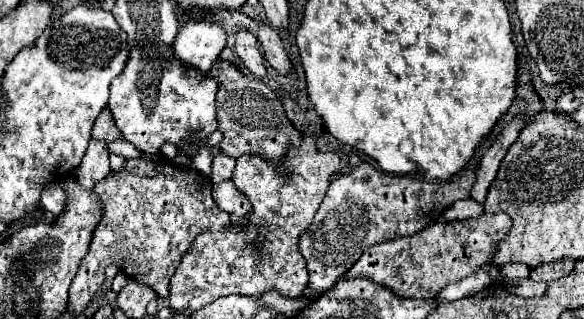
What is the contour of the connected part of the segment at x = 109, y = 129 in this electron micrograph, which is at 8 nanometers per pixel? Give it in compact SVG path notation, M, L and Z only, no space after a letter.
M105 108L103 114L97 118L97 122L95 122L95 126L93 126L93 138L95 138L95 140L107 140L107 142L111 142L111 140L117 140L119 136L121 136L121 134L119 134L115 122L113 122L113 118L109 116L109 110Z

